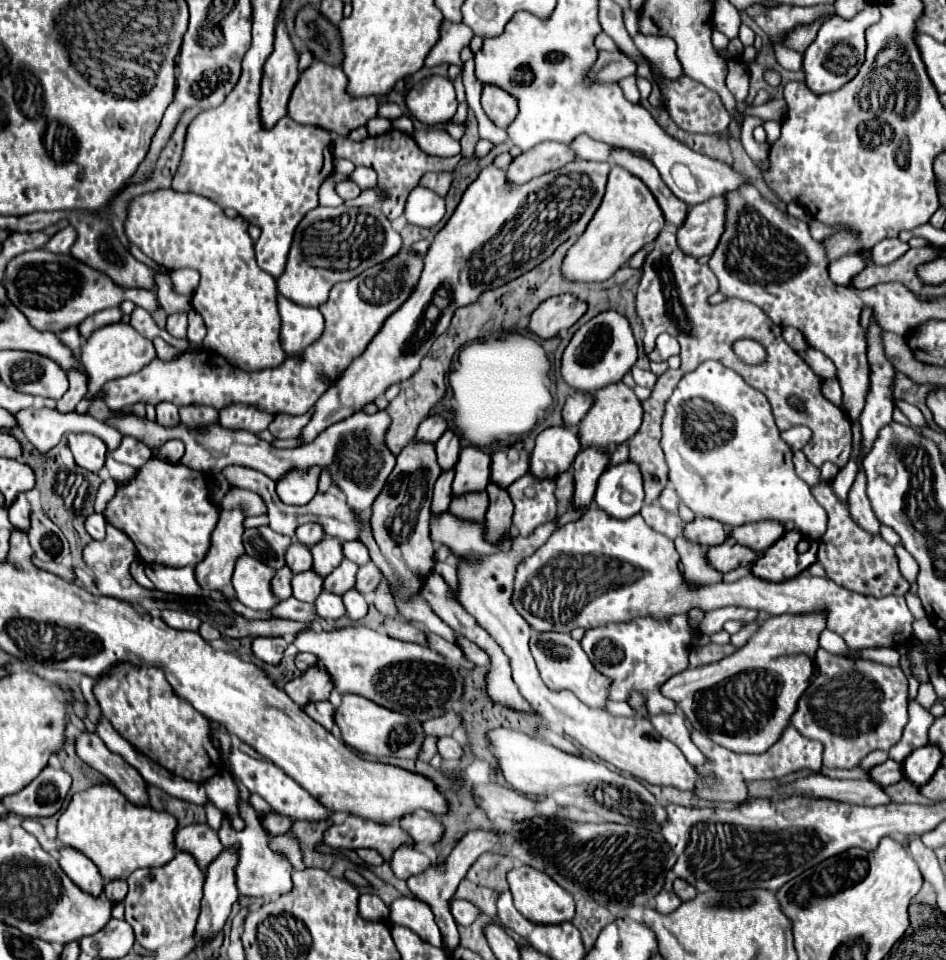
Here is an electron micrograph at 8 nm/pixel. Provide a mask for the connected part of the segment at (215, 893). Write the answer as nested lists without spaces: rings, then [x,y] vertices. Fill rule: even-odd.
[[[224,847],[222,855],[218,855],[218,859],[214,859],[214,863],[206,869],[202,913],[196,925],[196,933],[204,941],[214,937],[224,927],[232,903],[238,899],[234,865],[238,865],[238,851]]]

